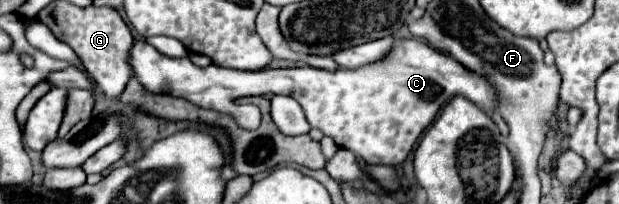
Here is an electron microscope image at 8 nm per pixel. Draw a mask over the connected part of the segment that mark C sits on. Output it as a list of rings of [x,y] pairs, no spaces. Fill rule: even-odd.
[[[140,40],[130,52],[130,64],[134,76],[150,92],[166,92],[190,100],[202,108],[214,108],[230,114],[244,129],[255,130],[261,122],[258,109],[241,107],[234,102],[238,96],[252,94],[284,94],[292,96],[304,110],[312,128],[320,128],[326,136],[332,136],[340,148],[352,150],[368,164],[396,166],[406,160],[416,138],[434,120],[442,104],[452,96],[466,96],[478,104],[484,112],[498,108],[496,92],[488,86],[484,76],[464,70],[452,56],[436,52],[420,40],[400,40],[378,62],[360,66],[356,70],[338,68],[334,72],[318,70],[312,66],[288,68],[288,70],[256,70],[242,72],[222,66],[200,68],[190,58],[168,58]]]

